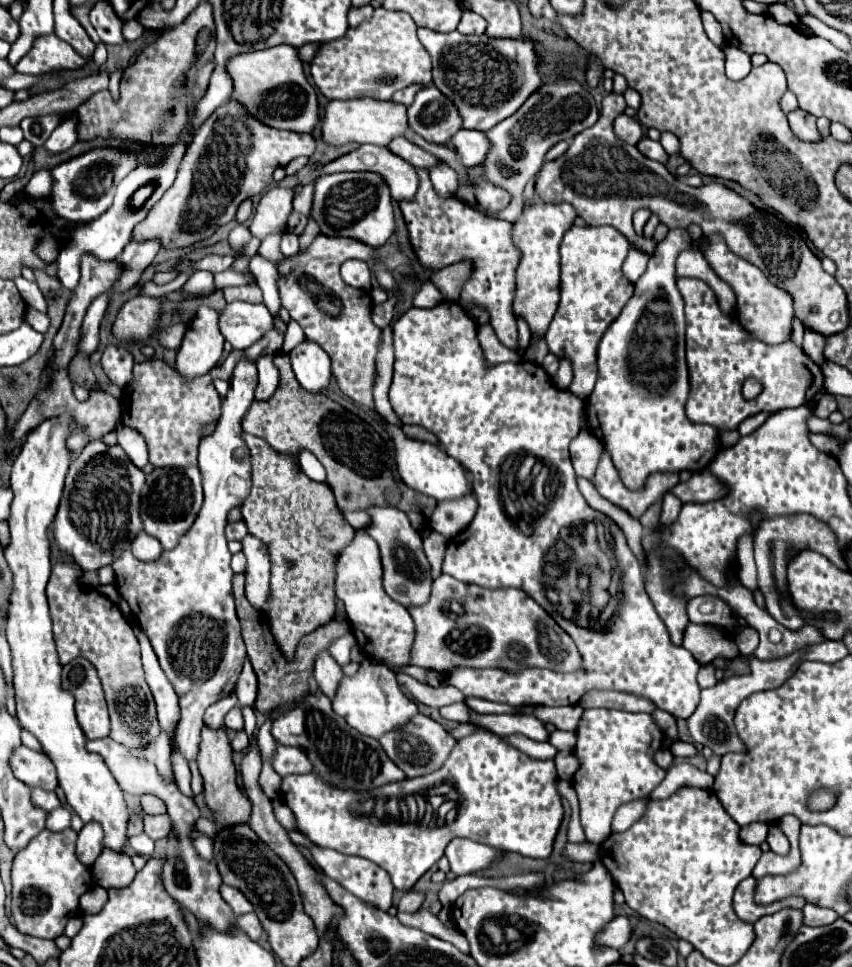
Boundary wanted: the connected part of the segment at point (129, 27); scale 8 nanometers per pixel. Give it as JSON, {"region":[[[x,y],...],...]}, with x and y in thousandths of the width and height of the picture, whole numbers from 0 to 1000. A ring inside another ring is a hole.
{"region":[[[154,21],[154,23],[144,25],[144,35],[149,37],[149,41],[161,41],[161,39],[165,39],[168,33],[170,33],[170,29],[161,21]]]}

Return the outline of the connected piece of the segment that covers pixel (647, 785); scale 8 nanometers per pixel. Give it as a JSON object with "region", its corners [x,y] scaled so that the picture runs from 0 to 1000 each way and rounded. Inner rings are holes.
{"region":[[[687,734],[684,736],[684,743],[677,751],[677,769],[673,776],[680,786],[680,794],[673,800],[673,811],[675,811],[680,834],[682,834],[682,854],[694,873],[705,873],[717,862],[717,848],[727,834],[743,827],[759,825],[766,819],[766,815],[781,805],[781,796],[773,794],[766,786],[769,778],[778,771],[778,763],[781,759],[764,738],[736,738],[727,734]]]}

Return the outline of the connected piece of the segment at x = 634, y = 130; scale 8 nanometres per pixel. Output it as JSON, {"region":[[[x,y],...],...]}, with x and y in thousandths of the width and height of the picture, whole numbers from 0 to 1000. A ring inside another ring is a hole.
{"region":[[[727,118],[724,124],[719,126],[719,134],[724,139],[727,145],[736,147],[736,149],[748,149],[755,141],[752,128],[745,122],[738,122],[736,118]]]}

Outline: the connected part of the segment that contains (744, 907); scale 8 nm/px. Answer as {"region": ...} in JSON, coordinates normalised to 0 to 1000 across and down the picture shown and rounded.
{"region":[[[879,906],[877,910],[872,910],[865,916],[863,929],[860,929],[860,937],[863,937],[865,947],[870,951],[879,953],[879,956],[888,953],[893,947],[910,945],[917,939],[930,938],[941,940],[946,935],[945,930],[938,927],[919,929],[919,931],[912,931],[907,935],[888,935],[886,933],[886,920],[888,920],[888,910],[884,906]]]}

